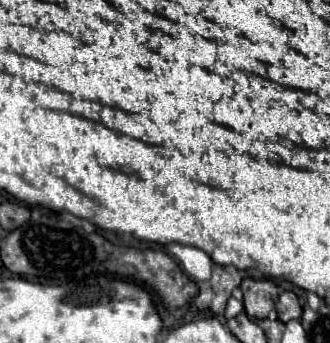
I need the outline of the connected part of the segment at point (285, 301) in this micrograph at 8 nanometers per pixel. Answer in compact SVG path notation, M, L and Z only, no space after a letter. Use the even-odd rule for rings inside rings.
M284 291L276 303L276 313L282 323L288 323L292 319L302 317L302 307L298 303L298 297L292 291Z

